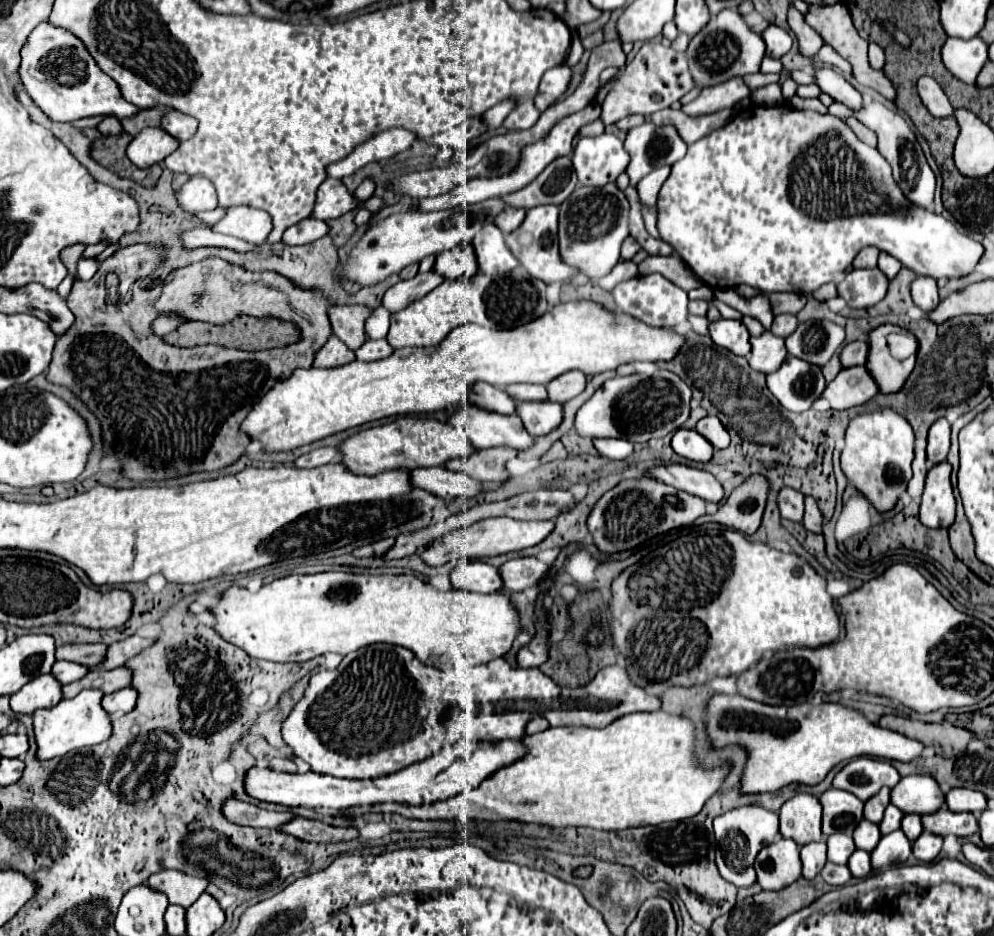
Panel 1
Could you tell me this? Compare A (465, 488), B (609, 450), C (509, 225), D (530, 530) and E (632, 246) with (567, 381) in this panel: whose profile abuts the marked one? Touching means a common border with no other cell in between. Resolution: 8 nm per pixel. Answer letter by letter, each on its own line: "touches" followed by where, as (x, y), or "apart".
A: apart
B: apart
C: apart
D: apart
E: apart

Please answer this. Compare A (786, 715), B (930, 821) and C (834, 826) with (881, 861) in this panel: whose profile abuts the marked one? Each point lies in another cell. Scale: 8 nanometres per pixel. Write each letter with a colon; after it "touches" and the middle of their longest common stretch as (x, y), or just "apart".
A: apart
B: apart
C: apart

